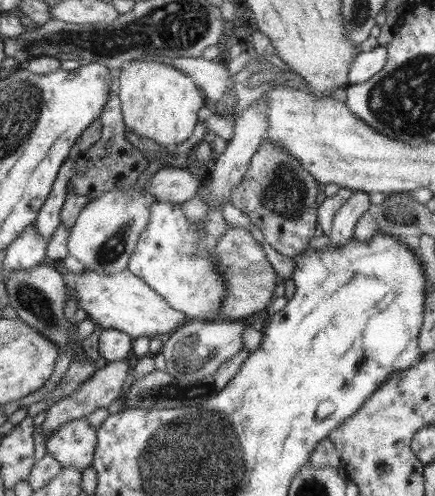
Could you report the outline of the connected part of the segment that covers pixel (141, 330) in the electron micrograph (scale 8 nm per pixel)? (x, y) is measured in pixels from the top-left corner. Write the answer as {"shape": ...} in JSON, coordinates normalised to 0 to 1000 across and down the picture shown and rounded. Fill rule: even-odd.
{"shape":[[[161,542],[140,548],[152,581],[154,601],[177,601],[177,621],[189,621],[216,651],[237,663],[260,661],[297,673],[308,685],[322,677],[340,681],[366,673],[400,669],[425,651],[430,637],[409,623],[395,621],[331,565],[299,544],[241,550],[198,546],[170,550]]]}

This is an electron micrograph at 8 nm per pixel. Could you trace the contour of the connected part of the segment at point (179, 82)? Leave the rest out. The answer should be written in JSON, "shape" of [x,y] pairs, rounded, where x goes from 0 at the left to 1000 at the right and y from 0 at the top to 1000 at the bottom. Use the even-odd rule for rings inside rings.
{"shape":[[[326,119],[299,123],[297,137],[269,143],[264,175],[278,202],[287,254],[308,270],[336,274],[336,278],[389,300],[437,278],[446,254],[457,246],[455,224],[476,210],[462,181],[430,149],[400,133],[359,123],[329,123]]]}

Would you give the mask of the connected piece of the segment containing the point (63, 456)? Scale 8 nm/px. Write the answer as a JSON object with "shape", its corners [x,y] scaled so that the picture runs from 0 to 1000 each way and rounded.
{"shape":[[[189,849],[156,851],[156,857],[129,863],[103,891],[106,909],[145,942],[166,942],[184,952],[214,933],[223,901],[214,871]]]}

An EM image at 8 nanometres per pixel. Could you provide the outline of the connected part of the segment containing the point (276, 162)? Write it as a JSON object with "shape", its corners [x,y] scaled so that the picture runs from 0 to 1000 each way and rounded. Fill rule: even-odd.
{"shape":[[[618,282],[600,286],[556,363],[536,379],[526,405],[598,460],[611,490],[653,516],[680,518],[724,478],[731,450],[726,395],[740,373],[690,331]]]}

